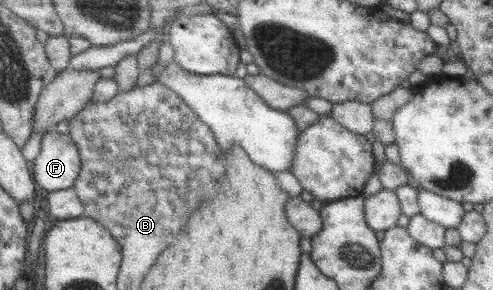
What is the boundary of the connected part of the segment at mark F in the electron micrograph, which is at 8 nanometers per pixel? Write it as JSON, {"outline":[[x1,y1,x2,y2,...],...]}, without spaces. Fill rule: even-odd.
{"outline":[[53,129,42,136,40,153,33,162,37,186,48,192,72,187,81,167,75,142]]}

